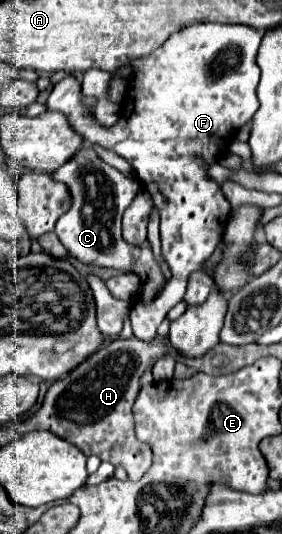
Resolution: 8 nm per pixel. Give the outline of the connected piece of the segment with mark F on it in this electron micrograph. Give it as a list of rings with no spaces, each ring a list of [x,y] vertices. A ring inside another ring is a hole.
[[[196,23],[176,31],[160,49],[130,61],[130,103],[122,105],[120,119],[110,129],[88,121],[74,75],[56,83],[46,101],[48,111],[62,111],[88,145],[98,143],[124,157],[160,211],[162,257],[172,277],[156,301],[134,305],[130,311],[132,331],[144,343],[156,341],[158,325],[184,297],[188,275],[202,271],[222,241],[232,207],[220,185],[208,177],[208,169],[258,109],[256,53],[260,41],[262,33],[248,25]]]

